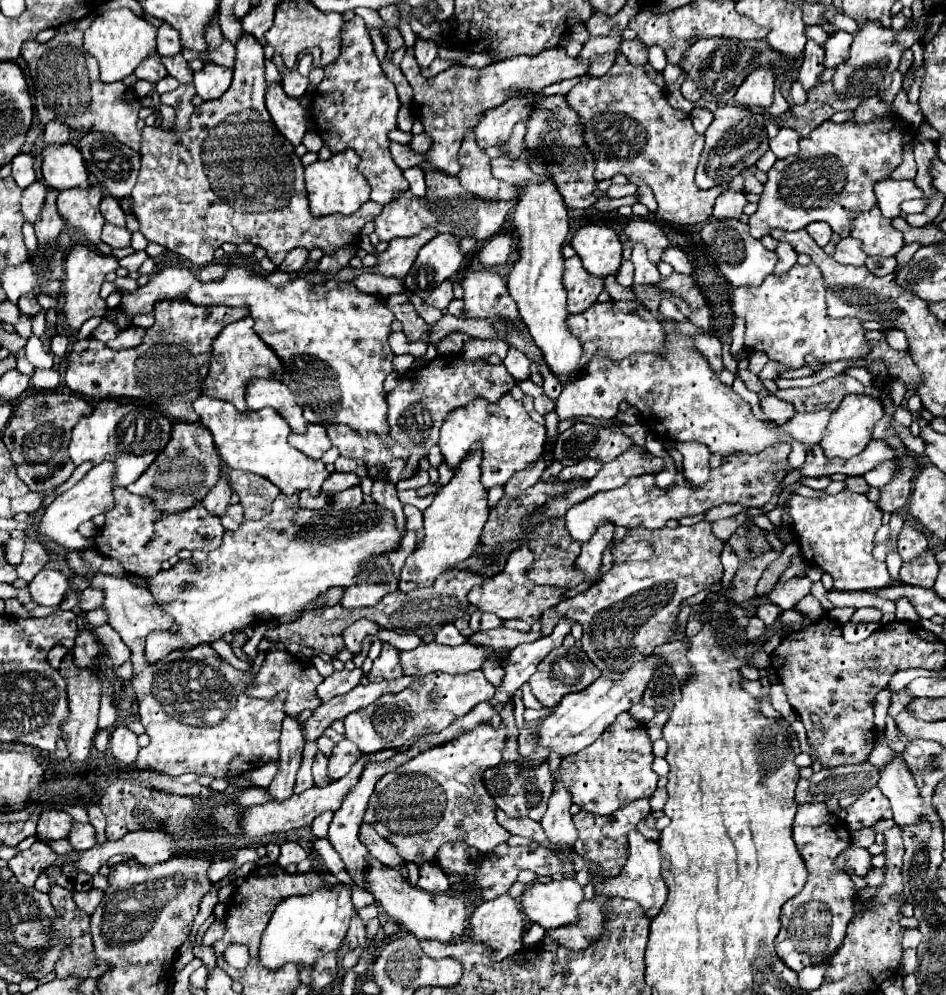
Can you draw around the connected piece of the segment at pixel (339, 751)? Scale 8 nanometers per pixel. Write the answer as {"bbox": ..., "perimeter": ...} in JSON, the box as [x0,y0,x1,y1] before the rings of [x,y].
{"bbox":[327,739,359,783],"perimeter":[[[343,739],[339,745],[335,745],[331,757],[329,757],[329,765],[327,765],[327,781],[333,783],[337,779],[341,779],[343,775],[347,775],[347,771],[351,769],[351,765],[355,763],[355,759],[359,759],[359,749],[355,747],[355,743]]]}

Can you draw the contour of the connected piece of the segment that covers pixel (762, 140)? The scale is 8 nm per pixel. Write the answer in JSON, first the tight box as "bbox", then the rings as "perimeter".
{"bbox":[695,105,769,189],"perimeter":[[[725,105],[713,111],[713,123],[705,131],[705,149],[699,159],[695,183],[701,189],[715,187],[719,183],[731,181],[745,167],[757,163],[761,155],[769,149],[769,137],[765,131],[765,117],[753,113],[749,109],[739,109],[733,105]]]}

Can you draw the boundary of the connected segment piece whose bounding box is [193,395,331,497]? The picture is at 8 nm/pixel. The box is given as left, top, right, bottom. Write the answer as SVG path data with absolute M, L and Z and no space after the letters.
M205 395L197 397L193 407L199 413L201 423L211 431L215 447L229 469L257 473L275 483L283 495L295 495L305 489L311 491L315 497L321 493L321 485L331 473L327 471L323 461L315 461L287 443L287 435L291 433L291 429L285 419L279 419L279 415L275 415L275 411L261 409L239 413L235 405Z

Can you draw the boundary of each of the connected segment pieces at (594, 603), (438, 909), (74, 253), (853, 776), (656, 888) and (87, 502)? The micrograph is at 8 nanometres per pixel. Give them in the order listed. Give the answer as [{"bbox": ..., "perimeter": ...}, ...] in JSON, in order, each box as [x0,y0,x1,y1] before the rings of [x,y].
[{"bbox":[541,521,723,675],"perimeter":[[[701,521],[691,527],[679,525],[677,529],[669,529],[669,527],[661,527],[655,531],[645,527],[629,529],[625,539],[611,549],[613,567],[589,591],[573,599],[565,599],[563,603],[559,603],[559,607],[543,613],[541,635],[543,637],[551,635],[561,615],[575,619],[583,627],[583,651],[601,669],[601,673],[603,675],[623,673],[627,671],[627,667],[631,667],[631,663],[649,657],[655,647],[675,639],[685,639],[685,631],[677,631],[679,605],[685,599],[693,597],[695,593],[711,587],[717,579],[723,577],[723,565],[719,561],[721,551],[723,551],[723,541],[719,541],[713,535],[709,521]]]},{"bbox":[365,855,465,943],"perimeter":[[[365,855],[367,873],[365,873],[365,889],[375,897],[375,901],[385,909],[385,913],[403,925],[417,939],[437,939],[443,943],[457,941],[465,935],[465,905],[461,897],[449,893],[427,893],[423,889],[413,887],[397,871],[383,867],[375,857]]]},{"bbox":[63,243,127,329],"perimeter":[[[75,243],[71,247],[71,251],[67,253],[67,261],[65,261],[65,283],[63,283],[63,295],[65,295],[65,321],[69,327],[79,329],[87,319],[99,315],[99,317],[106,317],[111,321],[117,323],[120,327],[127,326],[127,317],[117,311],[117,309],[109,310],[106,307],[105,301],[99,297],[101,285],[105,281],[105,275],[111,271],[119,269],[119,261],[111,255],[101,255],[95,249],[89,249],[87,245]]]},{"bbox":[795,763,879,801],"perimeter":[[[871,763],[861,765],[841,765],[833,769],[821,769],[813,773],[811,779],[801,779],[797,783],[795,801],[827,801],[831,797],[841,799],[849,795],[863,795],[879,781],[879,771]]]},{"bbox":[595,831,667,919],"perimeter":[[[633,831],[629,835],[629,857],[627,857],[627,863],[623,865],[621,875],[595,883],[595,895],[615,895],[615,897],[623,897],[623,899],[633,899],[641,905],[643,913],[649,919],[653,919],[661,911],[661,907],[667,899],[667,885],[661,875],[663,863],[665,863],[665,859],[659,855],[657,843],[649,843],[647,839],[643,839],[643,835],[639,831]]]},{"bbox":[33,463,115,551],"perimeter":[[[99,463],[95,465],[73,489],[65,491],[63,495],[59,495],[43,513],[41,521],[35,525],[33,529],[33,535],[39,537],[39,539],[47,539],[47,541],[53,541],[53,543],[59,543],[63,545],[65,549],[69,551],[85,551],[89,547],[89,539],[85,539],[77,527],[83,523],[83,521],[89,521],[93,519],[95,515],[99,513],[107,513],[115,507],[115,497],[113,497],[113,489],[115,485],[111,483],[115,475],[115,465],[113,463]]]}]

